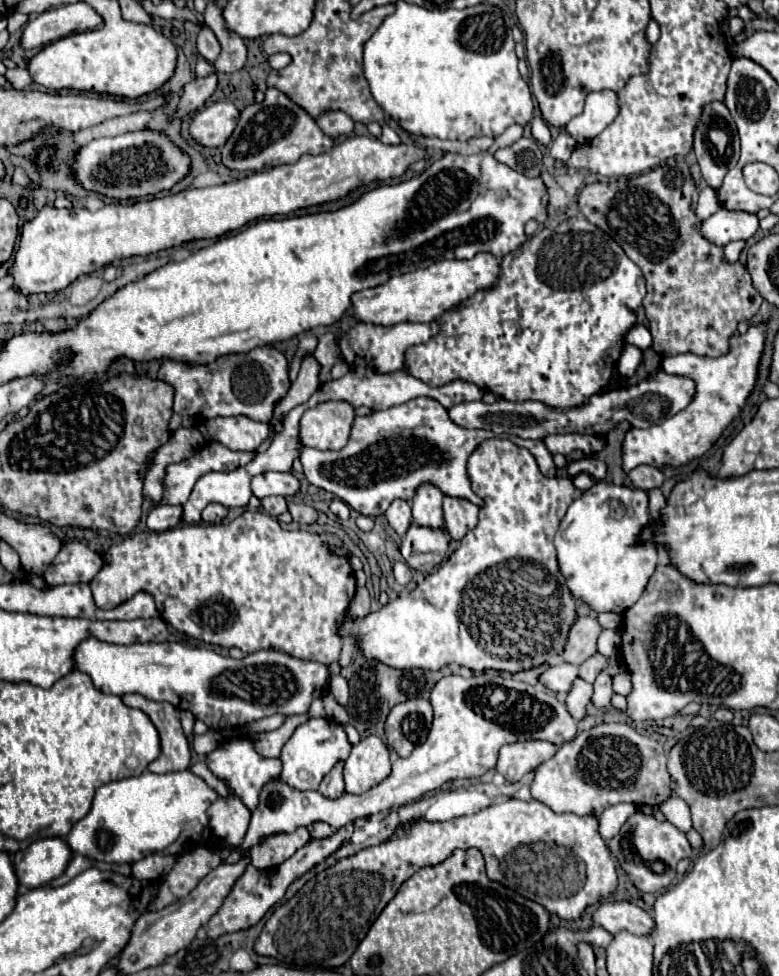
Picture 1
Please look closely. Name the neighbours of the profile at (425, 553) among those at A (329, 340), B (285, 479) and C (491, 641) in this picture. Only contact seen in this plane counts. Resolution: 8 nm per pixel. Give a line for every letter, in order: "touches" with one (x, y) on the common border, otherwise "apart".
A: apart
B: apart
C: touches (435, 567)

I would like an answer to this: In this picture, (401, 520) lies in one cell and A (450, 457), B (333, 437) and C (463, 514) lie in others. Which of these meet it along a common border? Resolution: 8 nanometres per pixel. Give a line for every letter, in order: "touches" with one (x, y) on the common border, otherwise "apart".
A: touches (392, 502)
B: apart
C: apart

